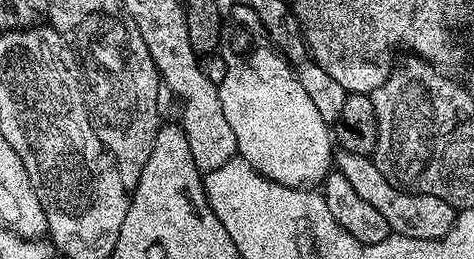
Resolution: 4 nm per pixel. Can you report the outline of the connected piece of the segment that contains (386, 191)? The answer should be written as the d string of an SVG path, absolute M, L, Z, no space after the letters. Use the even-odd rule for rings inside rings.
M338 151L335 156L335 168L343 174L343 178L347 178L347 182L351 182L359 198L363 198L369 205L375 206L379 214L383 214L390 233L420 240L442 240L457 222L458 209L452 204L443 202L443 198L435 198L435 194L406 192L404 188L397 188L390 180L383 178L383 174L379 174L368 155L356 156L353 153Z

